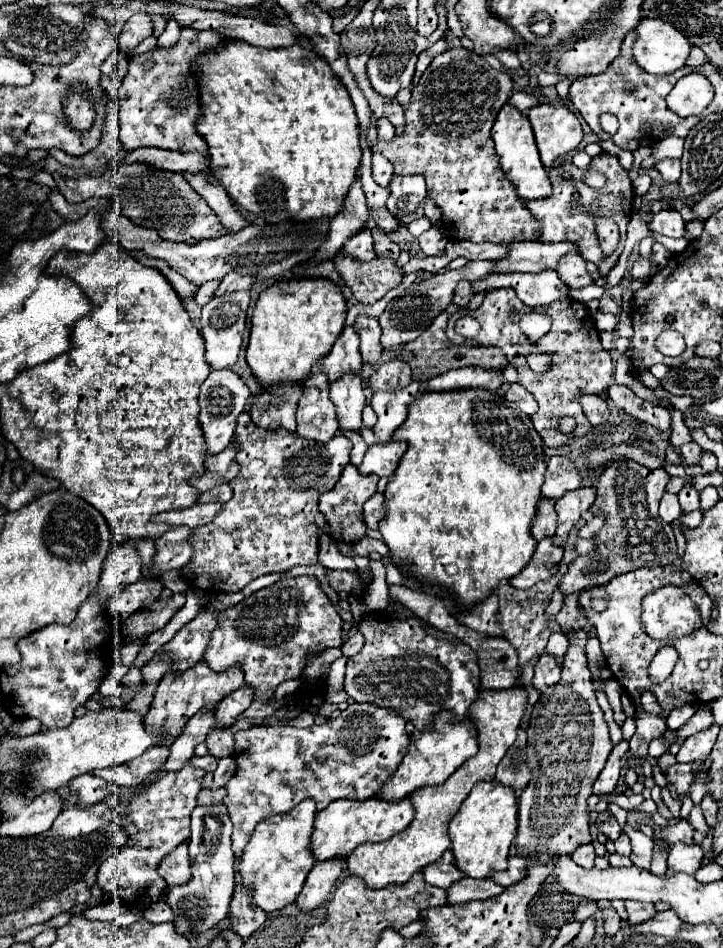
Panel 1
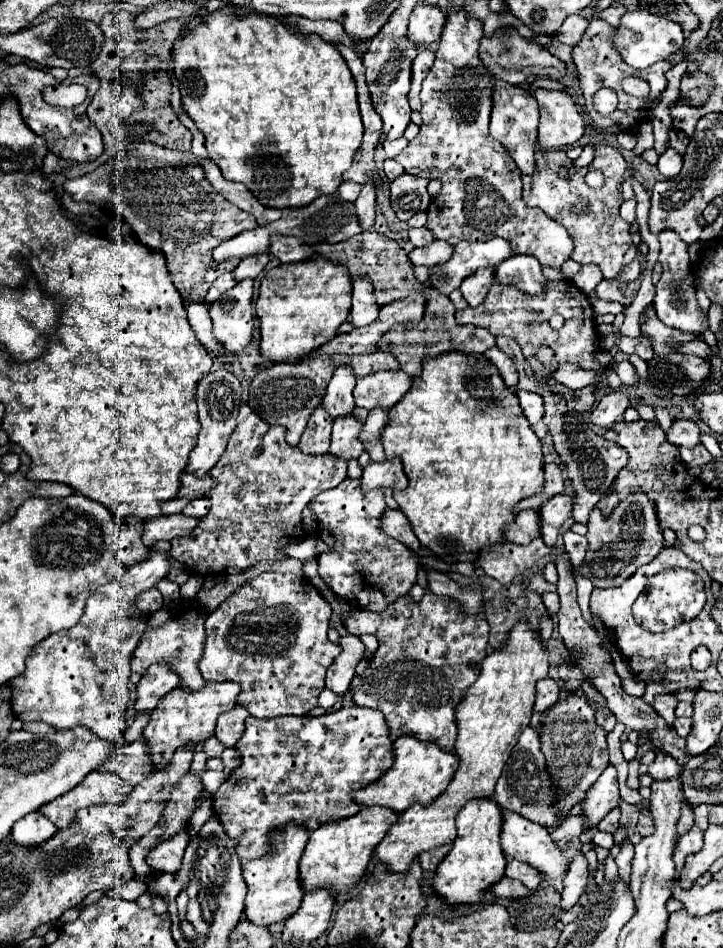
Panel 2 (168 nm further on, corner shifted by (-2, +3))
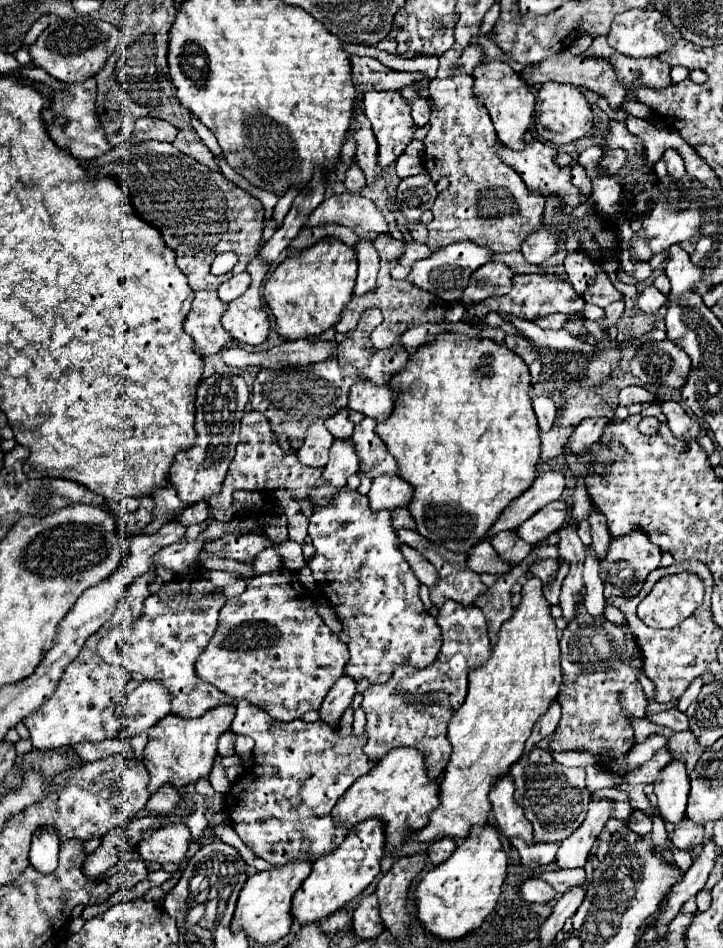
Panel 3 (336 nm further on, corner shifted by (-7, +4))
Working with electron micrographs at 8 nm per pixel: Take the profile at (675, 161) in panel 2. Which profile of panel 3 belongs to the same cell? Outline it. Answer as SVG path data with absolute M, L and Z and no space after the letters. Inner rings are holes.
M667 149L665 153L663 153L663 157L661 157L665 163L667 163L667 169L669 169L669 175L673 177L673 179L683 179L685 177L685 163L683 163L683 159L681 159L681 155L677 153L677 151L673 151L673 149Z

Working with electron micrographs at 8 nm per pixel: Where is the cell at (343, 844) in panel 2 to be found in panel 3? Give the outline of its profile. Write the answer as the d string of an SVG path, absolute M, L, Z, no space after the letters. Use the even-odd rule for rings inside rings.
M367 819L367 823L359 823L359 827L353 827L349 831L339 849L313 863L311 875L305 879L303 887L299 887L299 891L293 895L291 905L293 921L299 925L309 925L339 911L353 897L361 895L363 889L379 875L381 859L383 859L383 825L379 823L379 819Z

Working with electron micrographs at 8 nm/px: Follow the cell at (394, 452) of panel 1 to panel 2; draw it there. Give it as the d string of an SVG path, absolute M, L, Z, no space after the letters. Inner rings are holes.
M398 458L384 460L384 462L370 462L362 472L362 492L368 492L372 488L406 488L408 478L402 470L402 462Z

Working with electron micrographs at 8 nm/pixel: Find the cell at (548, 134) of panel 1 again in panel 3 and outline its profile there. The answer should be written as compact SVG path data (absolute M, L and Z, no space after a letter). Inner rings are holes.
M547 81L537 93L537 107L533 119L537 135L553 145L567 145L575 139L581 139L593 127L593 113L587 97L575 85L563 85L555 81Z

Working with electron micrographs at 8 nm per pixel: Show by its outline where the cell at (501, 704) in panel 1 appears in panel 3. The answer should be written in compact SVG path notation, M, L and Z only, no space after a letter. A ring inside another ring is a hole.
M527 579L521 589L523 599L511 619L503 623L489 659L469 671L469 693L465 703L453 713L447 731L453 753L439 783L441 803L429 815L429 825L413 833L417 841L437 841L443 835L465 839L471 827L487 823L491 811L487 795L493 783L521 757L533 725L559 693L559 639L551 617L551 605L541 589L541 579Z

